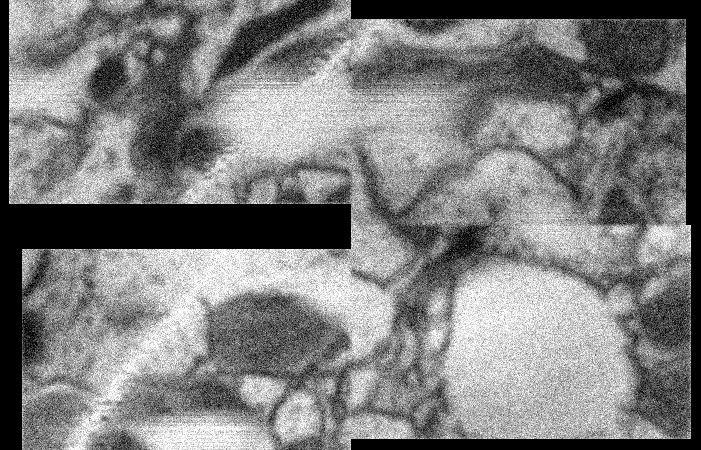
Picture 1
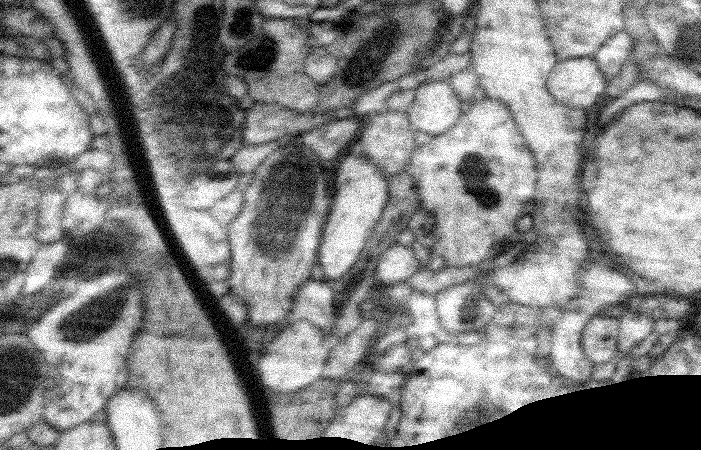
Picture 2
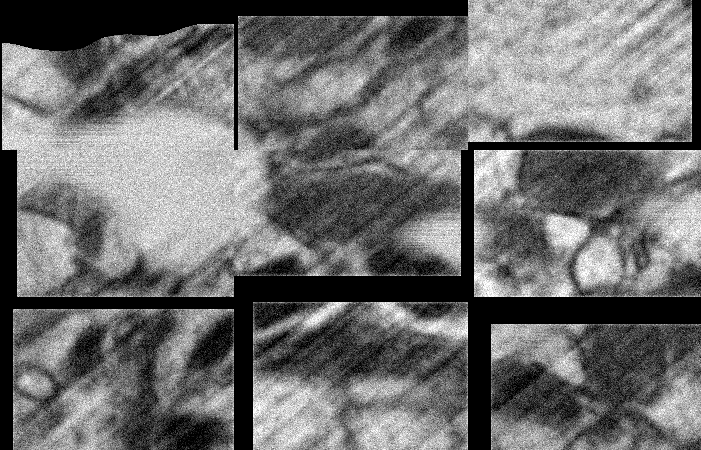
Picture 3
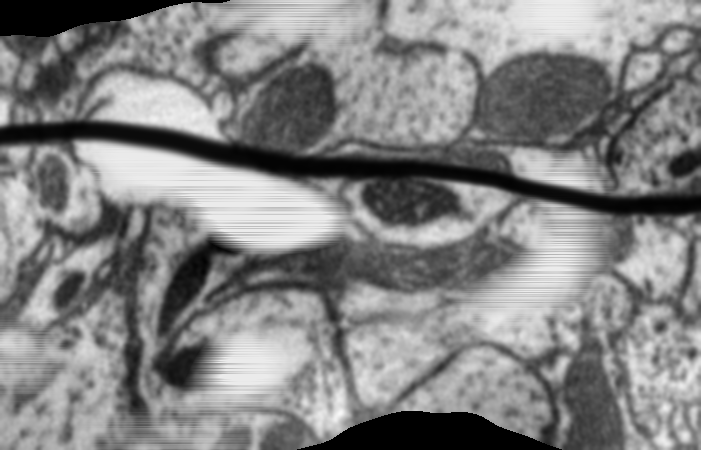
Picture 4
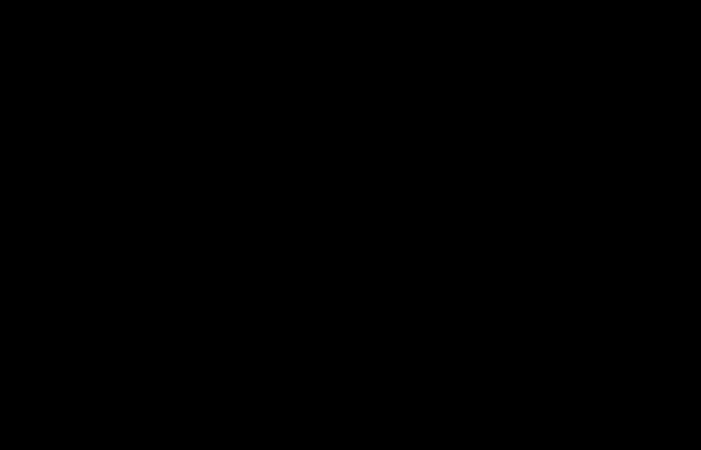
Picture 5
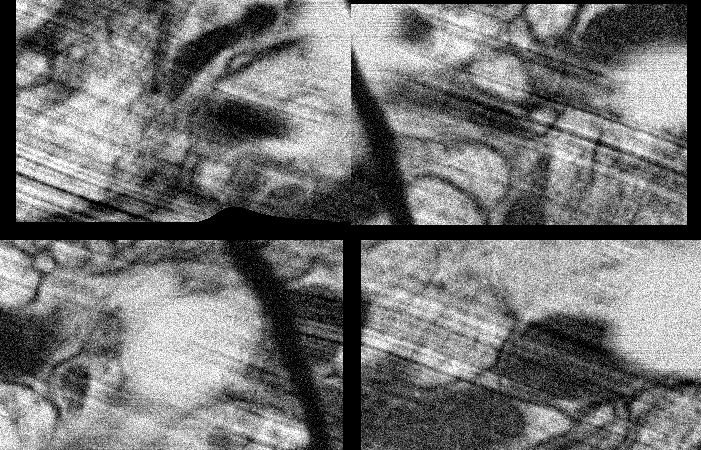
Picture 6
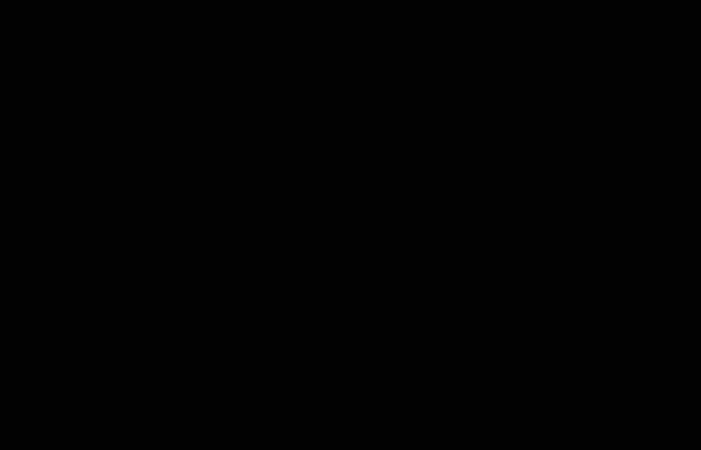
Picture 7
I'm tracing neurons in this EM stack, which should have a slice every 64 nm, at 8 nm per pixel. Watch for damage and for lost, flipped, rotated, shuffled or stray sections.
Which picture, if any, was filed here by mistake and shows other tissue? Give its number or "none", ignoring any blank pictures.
2

